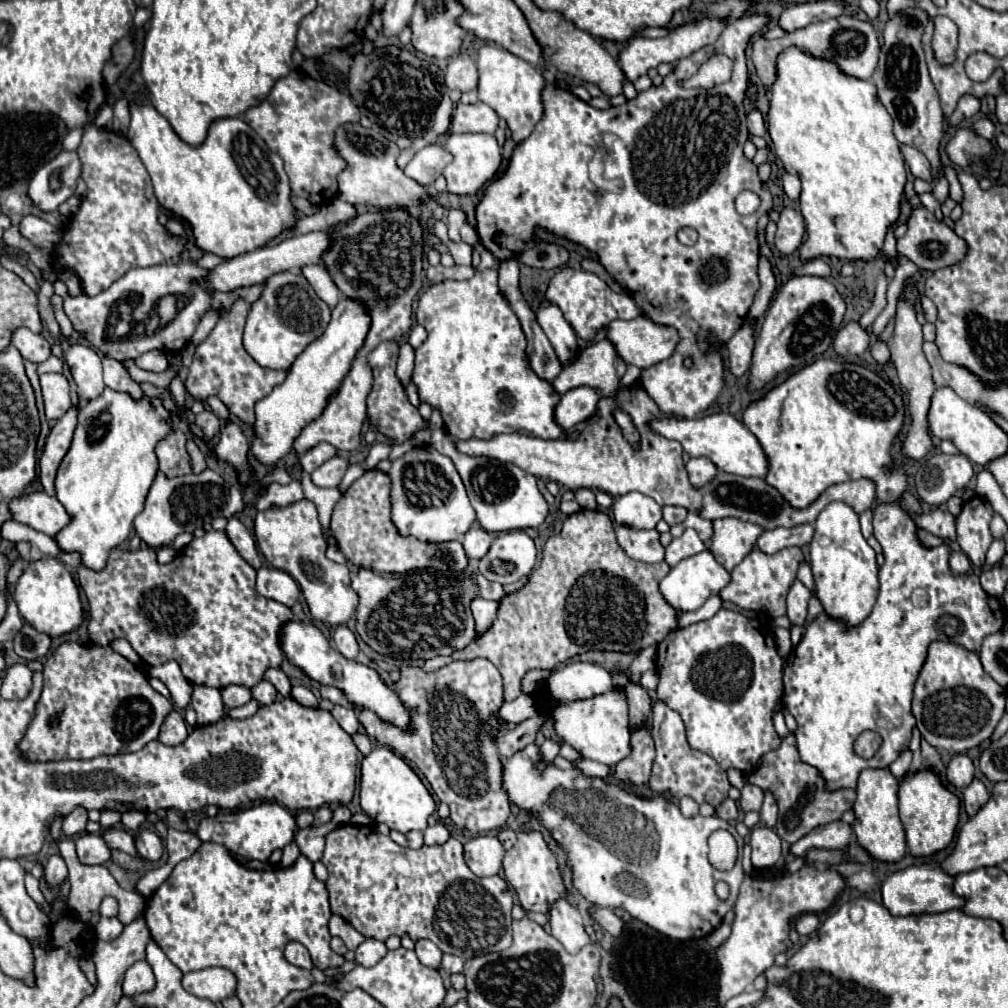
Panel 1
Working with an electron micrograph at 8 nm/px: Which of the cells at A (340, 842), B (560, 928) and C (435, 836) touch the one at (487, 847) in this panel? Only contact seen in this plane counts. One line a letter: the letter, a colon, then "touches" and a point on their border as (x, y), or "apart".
A: touches (470, 868)
B: apart
C: apart

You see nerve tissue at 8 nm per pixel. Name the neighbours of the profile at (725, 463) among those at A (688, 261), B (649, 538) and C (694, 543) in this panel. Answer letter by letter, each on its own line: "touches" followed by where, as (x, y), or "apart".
A: touches (686, 418)
B: apart
C: apart

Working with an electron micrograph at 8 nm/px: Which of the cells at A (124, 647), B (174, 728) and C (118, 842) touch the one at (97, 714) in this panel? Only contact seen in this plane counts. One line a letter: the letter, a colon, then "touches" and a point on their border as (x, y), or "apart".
A: touches (124, 657)
B: touches (162, 723)
C: apart

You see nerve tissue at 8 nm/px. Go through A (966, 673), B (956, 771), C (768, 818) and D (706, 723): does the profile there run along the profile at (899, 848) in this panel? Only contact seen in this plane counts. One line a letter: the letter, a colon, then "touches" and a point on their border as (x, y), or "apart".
A: apart
B: apart
C: apart
D: apart

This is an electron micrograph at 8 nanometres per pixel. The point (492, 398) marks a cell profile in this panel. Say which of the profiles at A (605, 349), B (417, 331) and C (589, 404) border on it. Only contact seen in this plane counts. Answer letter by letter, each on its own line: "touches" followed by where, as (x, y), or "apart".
A: touches (555, 389)
B: touches (424, 329)
C: touches (554, 416)

